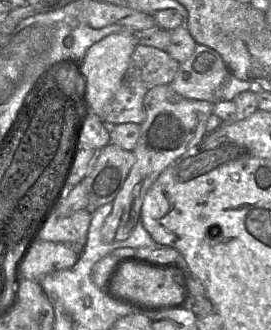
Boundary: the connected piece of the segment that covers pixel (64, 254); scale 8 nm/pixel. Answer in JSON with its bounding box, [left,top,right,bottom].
[19,240,78,282]

